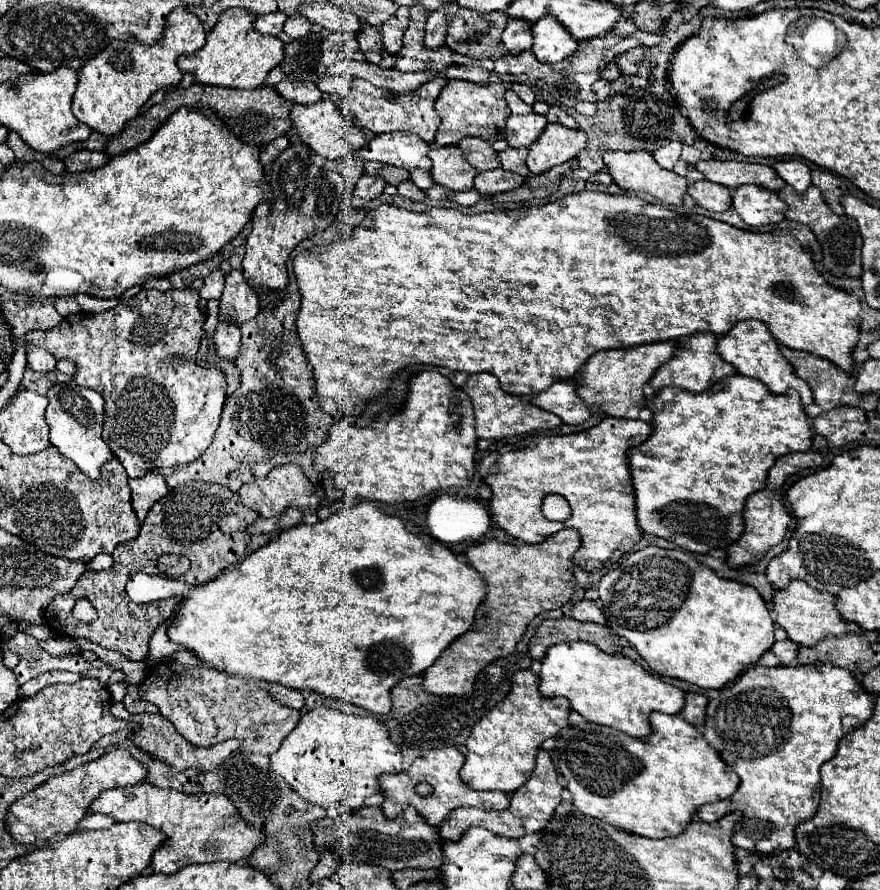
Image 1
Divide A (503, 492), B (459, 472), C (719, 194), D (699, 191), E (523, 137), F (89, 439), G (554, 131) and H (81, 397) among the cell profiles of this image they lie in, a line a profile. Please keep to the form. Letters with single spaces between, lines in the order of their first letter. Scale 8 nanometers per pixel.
A
B
C D
E
F H
G

